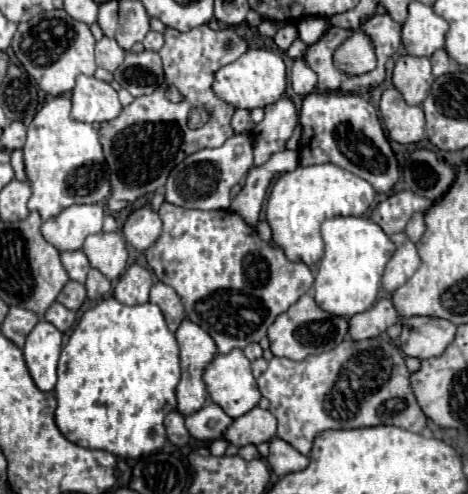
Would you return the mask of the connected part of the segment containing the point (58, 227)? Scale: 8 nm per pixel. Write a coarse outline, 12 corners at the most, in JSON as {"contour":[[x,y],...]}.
{"contour":[[74,204],[42,226],[60,252],[102,232],[104,206]]}

